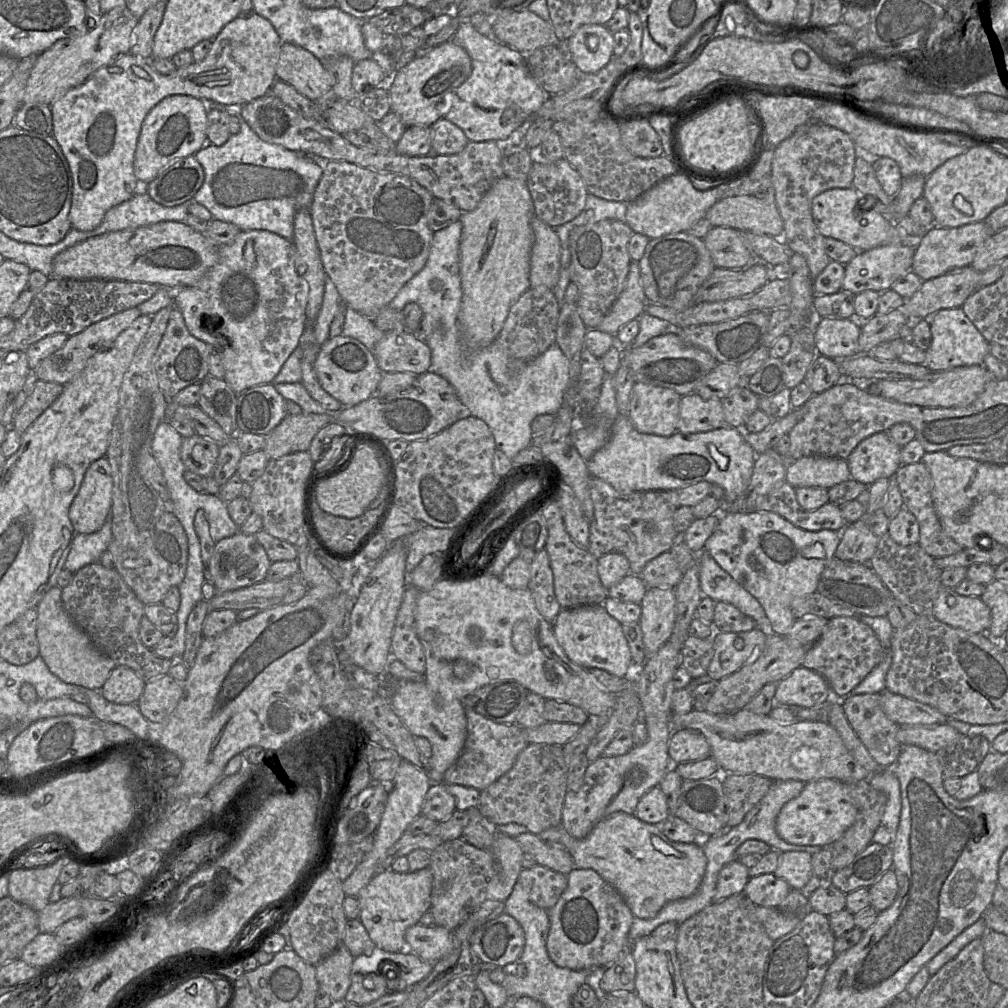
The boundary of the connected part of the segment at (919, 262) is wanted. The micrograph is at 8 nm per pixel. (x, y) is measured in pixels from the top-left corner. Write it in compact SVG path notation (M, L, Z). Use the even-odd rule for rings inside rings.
M984 221L973 222L953 228L940 227L933 224L916 241L911 270L922 281L925 281L943 275L952 269L969 266L979 249L992 234L991 229Z

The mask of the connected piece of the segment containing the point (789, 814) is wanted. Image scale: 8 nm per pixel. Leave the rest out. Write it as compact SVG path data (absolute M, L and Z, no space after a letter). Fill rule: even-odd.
M823 778L806 783L800 795L783 806L777 817L776 831L791 844L831 845L853 825L856 816L857 808L849 786L838 780Z

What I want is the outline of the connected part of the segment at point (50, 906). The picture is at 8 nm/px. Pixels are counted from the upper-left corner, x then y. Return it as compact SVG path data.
M81 895L63 898L48 903L38 912L38 927L41 933L54 933L68 920L81 915Z

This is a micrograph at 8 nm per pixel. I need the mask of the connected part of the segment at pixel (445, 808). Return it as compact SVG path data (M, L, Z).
M434 781L425 795L421 814L439 823L446 821L455 810L455 798L447 791L446 784Z

